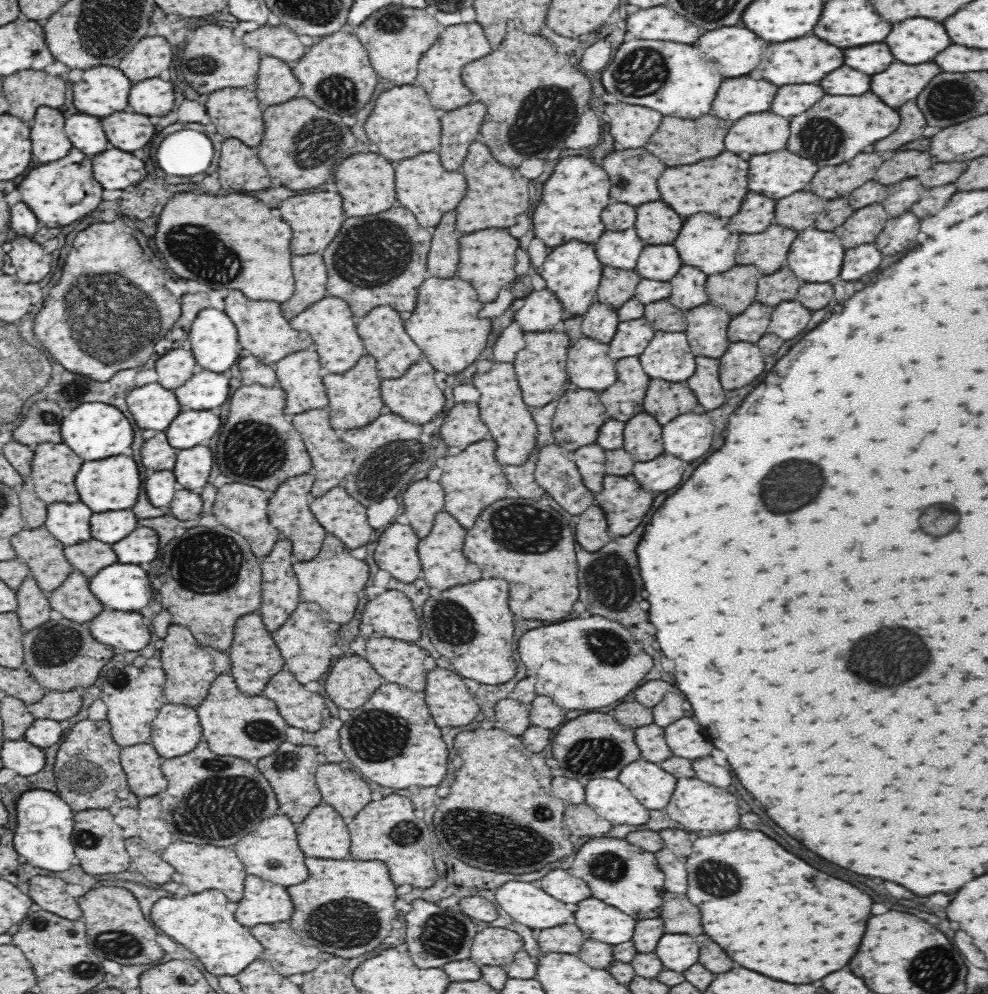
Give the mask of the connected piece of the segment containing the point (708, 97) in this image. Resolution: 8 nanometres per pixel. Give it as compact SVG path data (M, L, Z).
M630 40L616 50L612 62L602 70L602 84L620 102L646 106L664 116L700 118L710 112L722 74L696 46L664 40Z

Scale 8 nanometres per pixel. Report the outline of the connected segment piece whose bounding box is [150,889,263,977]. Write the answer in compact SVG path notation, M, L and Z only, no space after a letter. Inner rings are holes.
M209 889L182 898L165 896L152 906L152 920L157 928L180 943L198 958L205 969L217 977L240 974L262 952L262 944L251 933L249 927L236 921L237 904L226 898L221 891Z

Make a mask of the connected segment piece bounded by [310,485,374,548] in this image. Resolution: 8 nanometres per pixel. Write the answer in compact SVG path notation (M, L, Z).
M335 486L322 496L312 498L310 510L328 534L340 538L348 548L370 542L372 528L366 522L366 508L346 494L342 486Z

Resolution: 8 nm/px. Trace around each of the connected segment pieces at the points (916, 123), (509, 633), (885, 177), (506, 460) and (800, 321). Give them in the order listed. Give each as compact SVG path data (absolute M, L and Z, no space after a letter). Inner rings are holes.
M908 102L898 112L900 112L900 118L902 118L898 130L892 136L880 140L876 144L876 150L880 150L880 152L882 150L898 150L902 144L912 142L912 140L918 140L918 138L924 136L926 120L924 120L924 116L922 116L922 112L918 110L916 104Z
M476 580L446 592L436 592L422 610L422 632L430 636L436 650L452 662L460 676L487 685L502 684L514 678L514 614L508 612L508 584L504 580Z
M926 151L898 152L894 158L882 164L882 168L876 172L876 180L880 180L880 184L896 184L904 178L918 176L920 170L926 170L930 166L930 156Z
M494 362L490 372L474 374L474 386L480 390L480 418L490 428L490 434L496 440L496 458L502 464L524 464L530 459L537 449L536 424L528 412L528 406L522 400L520 386L516 384L516 374L512 364ZM518 390L518 392L516 392Z
M782 302L774 308L768 330L772 334L778 334L784 340L790 340L794 338L794 334L800 334L806 330L810 316L812 312L804 308L800 302Z

